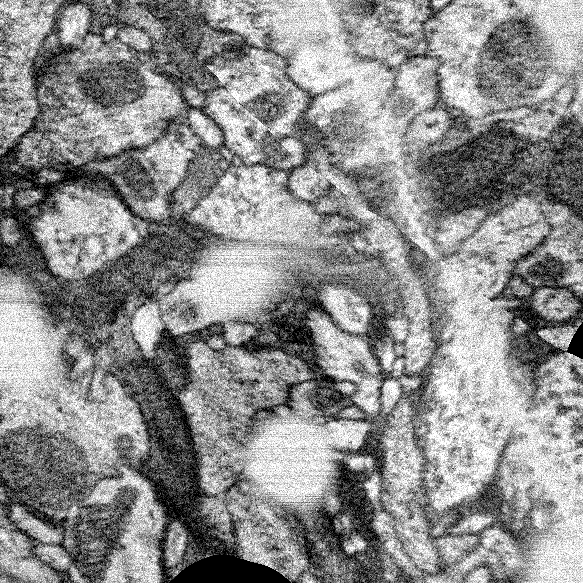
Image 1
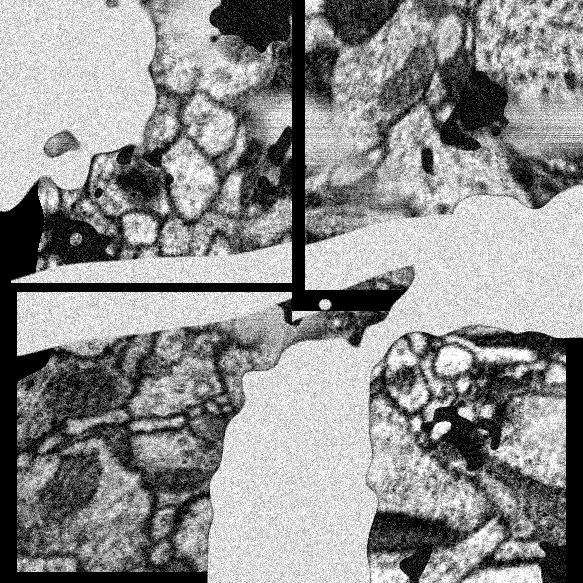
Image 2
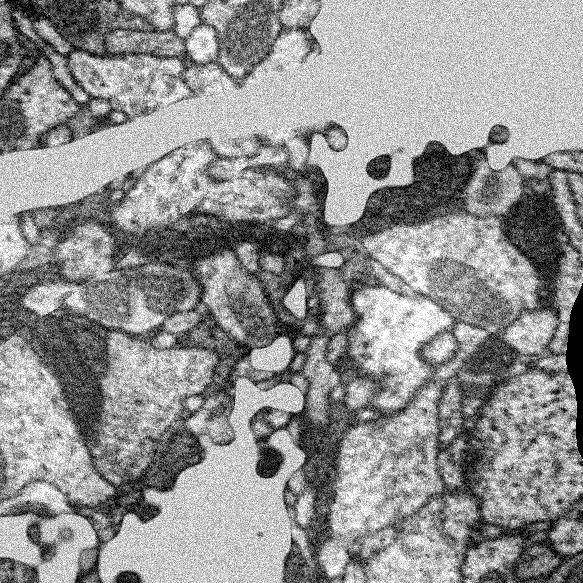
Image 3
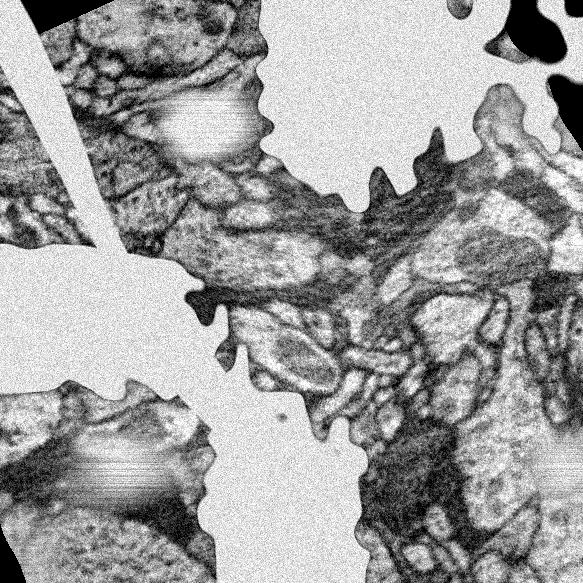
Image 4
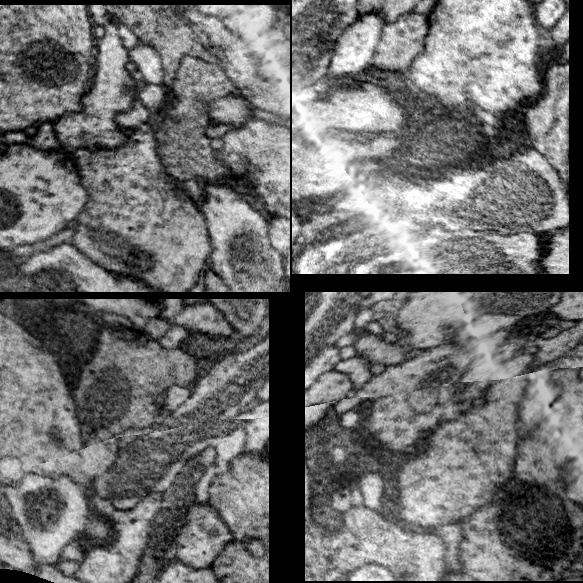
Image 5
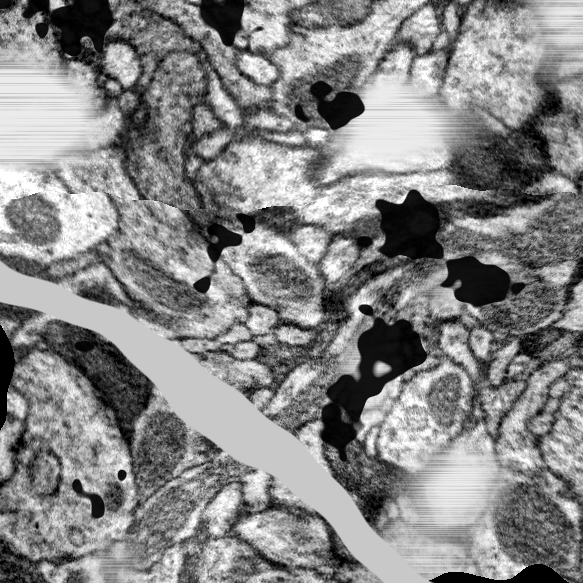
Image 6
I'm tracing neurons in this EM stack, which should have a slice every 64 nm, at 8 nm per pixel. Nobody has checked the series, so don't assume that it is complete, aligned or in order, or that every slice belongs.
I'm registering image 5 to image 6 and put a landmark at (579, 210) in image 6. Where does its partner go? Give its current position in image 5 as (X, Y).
(515, 187)

